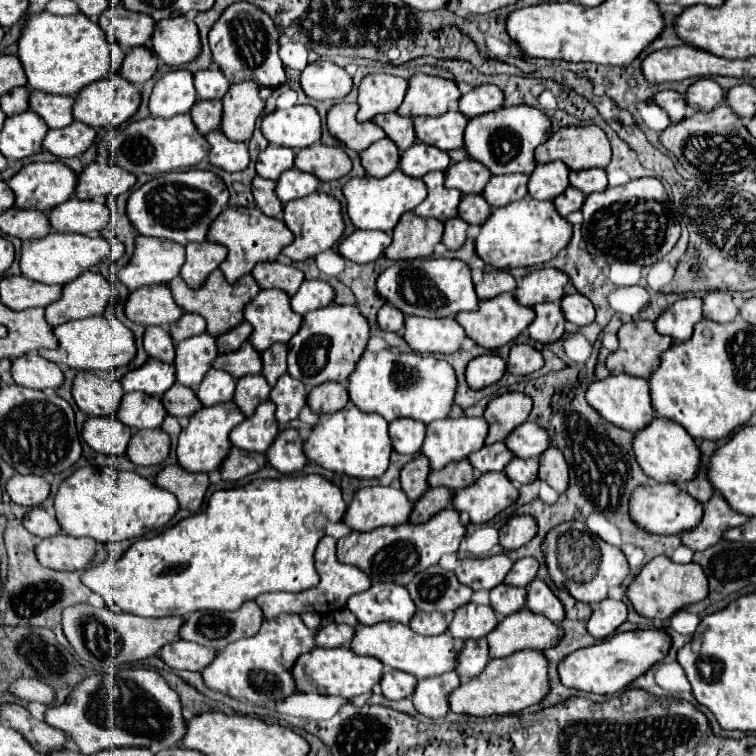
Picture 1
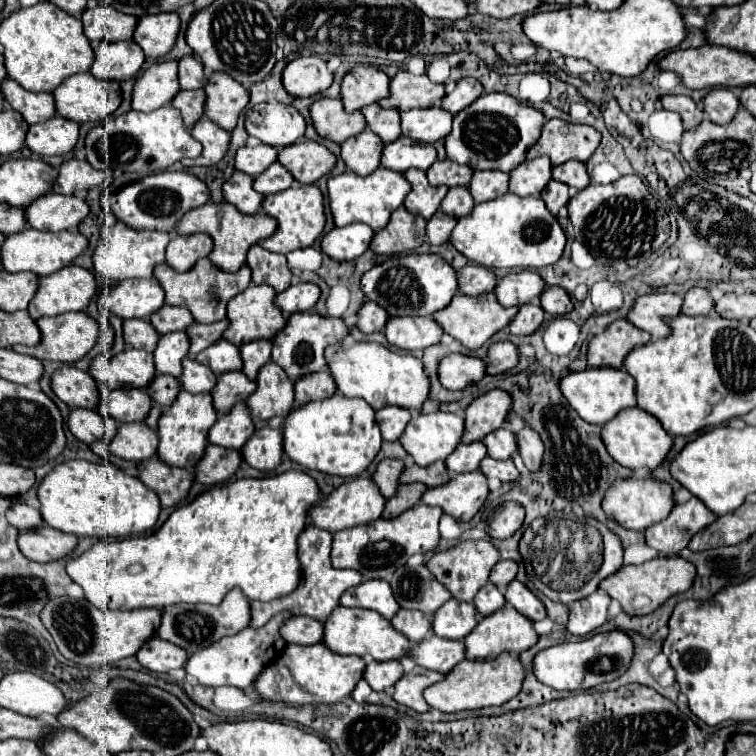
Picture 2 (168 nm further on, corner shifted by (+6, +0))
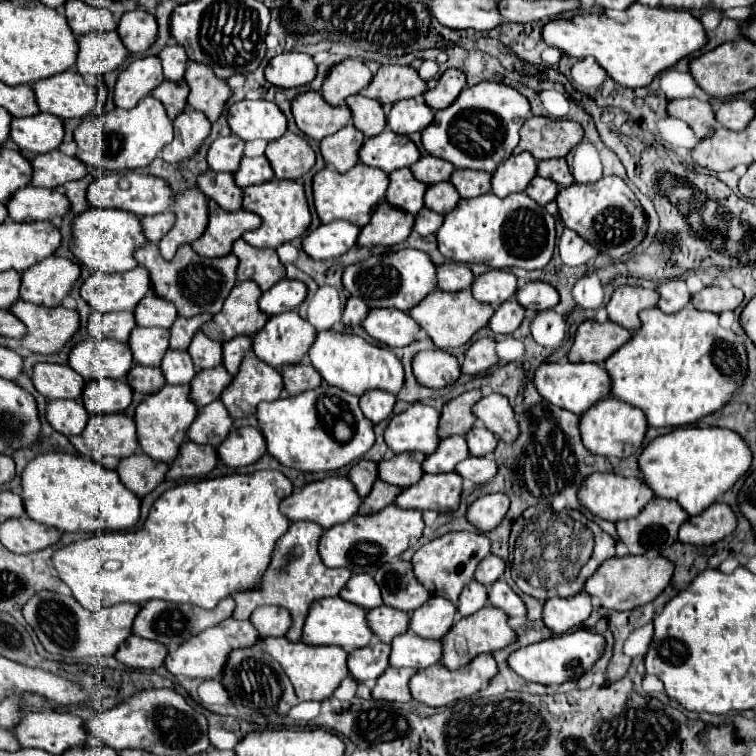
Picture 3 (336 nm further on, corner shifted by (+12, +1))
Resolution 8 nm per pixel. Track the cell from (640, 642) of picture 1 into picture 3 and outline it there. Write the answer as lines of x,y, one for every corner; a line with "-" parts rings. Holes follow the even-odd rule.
578,628
574,632
552,636
548,640
540,640
530,646
514,650
512,656
508,656
508,666
528,682
540,682
552,686
552,684
562,684
566,680
578,678
584,672
588,672
594,666
594,662
600,658
602,650
604,650
604,638
600,634

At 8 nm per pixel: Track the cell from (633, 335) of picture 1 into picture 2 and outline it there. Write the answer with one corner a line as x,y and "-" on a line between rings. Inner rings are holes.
616,319
602,335
596,335
588,347
590,367
624,367
624,359
634,347
646,345
650,333
630,325
628,319

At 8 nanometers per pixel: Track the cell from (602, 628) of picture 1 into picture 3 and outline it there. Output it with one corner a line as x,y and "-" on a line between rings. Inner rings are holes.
580,590
572,598
548,598
542,608
542,622
554,632
564,634
578,628
592,612
592,598

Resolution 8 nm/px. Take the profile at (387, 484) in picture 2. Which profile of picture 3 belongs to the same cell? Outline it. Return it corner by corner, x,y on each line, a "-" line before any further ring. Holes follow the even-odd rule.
360,460
348,472
348,480
356,486
356,492
358,492
360,498
368,496
376,478
378,478
376,476
376,462
370,462
370,460

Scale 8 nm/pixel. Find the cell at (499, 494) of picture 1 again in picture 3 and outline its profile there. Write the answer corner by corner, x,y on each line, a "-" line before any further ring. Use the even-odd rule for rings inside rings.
456,472
424,474
416,484
404,488
400,496
396,496
394,504
398,508
450,512
458,508
460,490
462,478

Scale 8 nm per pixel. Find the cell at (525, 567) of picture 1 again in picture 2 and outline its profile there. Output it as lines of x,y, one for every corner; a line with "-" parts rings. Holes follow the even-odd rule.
498,561
498,565
494,565
494,569
490,571
490,581
500,591
506,591
506,587
516,579
516,573
518,573
516,561

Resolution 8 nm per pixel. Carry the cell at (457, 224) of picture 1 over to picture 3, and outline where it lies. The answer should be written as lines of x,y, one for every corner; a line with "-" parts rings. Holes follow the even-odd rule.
422,208
418,214
416,214
416,220
414,220
414,230
420,234
420,236
428,236
428,234
434,234
436,228
440,228
440,224
444,222
444,216
428,210
428,208

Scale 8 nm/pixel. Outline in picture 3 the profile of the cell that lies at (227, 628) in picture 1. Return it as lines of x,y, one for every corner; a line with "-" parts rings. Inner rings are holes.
228,596
224,600
220,600
220,604
212,610
206,608
196,608
192,604
168,604
166,600
150,600
148,604
144,604
140,608
140,612
134,618
132,624
132,634
140,636
140,638
148,638
148,640
156,640
160,644
164,644
166,648
178,648
184,640
192,638
196,632
202,632
204,628
216,626
222,620
230,618
234,612
234,600

